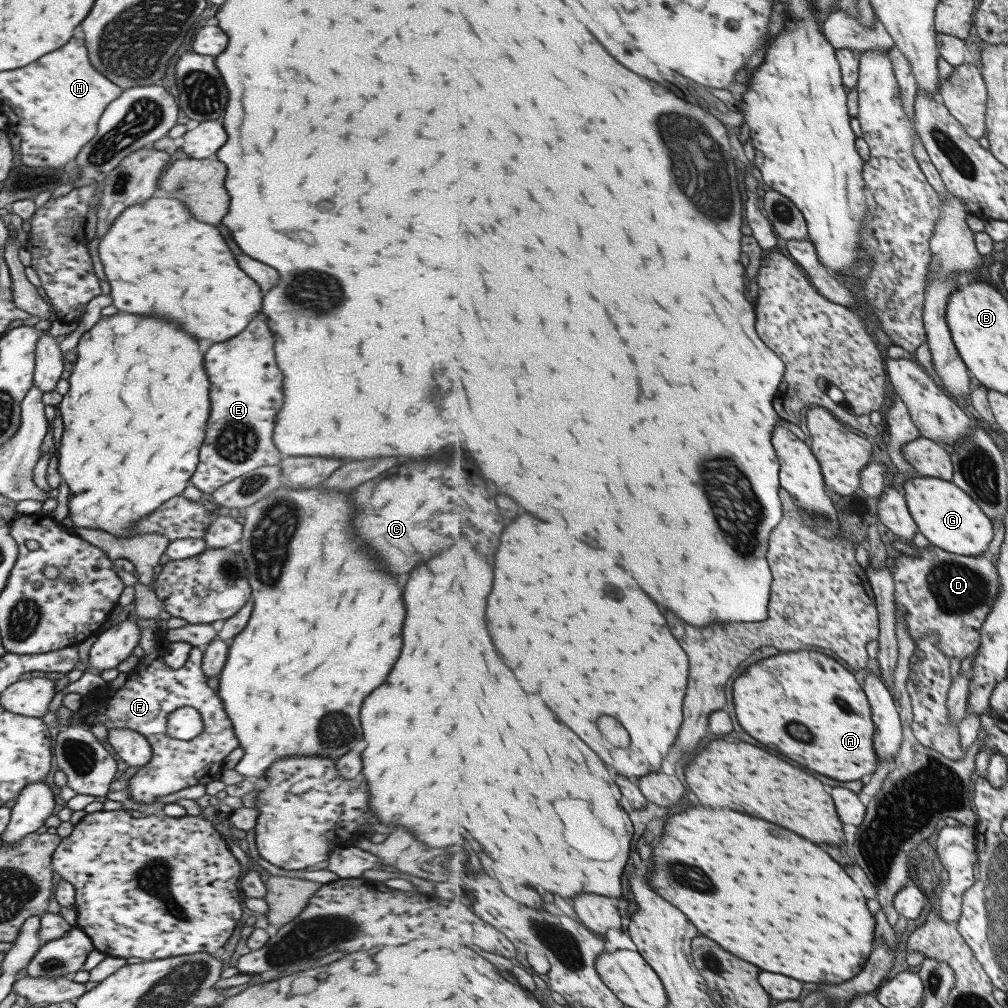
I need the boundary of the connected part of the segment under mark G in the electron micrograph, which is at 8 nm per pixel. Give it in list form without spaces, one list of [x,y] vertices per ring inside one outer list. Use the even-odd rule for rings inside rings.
[[[931,477],[908,478],[903,486],[905,498],[919,530],[939,548],[963,556],[979,556],[989,550],[994,539],[994,522],[977,502],[957,484]]]

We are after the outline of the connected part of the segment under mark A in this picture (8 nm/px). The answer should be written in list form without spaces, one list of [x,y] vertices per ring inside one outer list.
[[[789,652],[779,654],[759,664],[751,666],[745,676],[735,682],[735,708],[741,726],[759,742],[767,744],[771,750],[777,750],[815,772],[821,772],[829,778],[853,782],[861,780],[867,774],[873,774],[880,766],[879,758],[873,748],[875,724],[871,718],[870,700],[863,686],[857,682],[855,674],[849,672],[837,660],[821,652]]]

